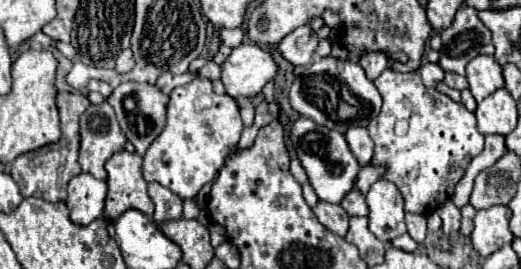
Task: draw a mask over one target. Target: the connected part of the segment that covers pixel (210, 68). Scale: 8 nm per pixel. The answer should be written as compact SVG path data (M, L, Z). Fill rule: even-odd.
M208 62L208 64L204 64L204 68L200 70L200 72L196 72L194 76L206 76L206 78L210 78L210 80L214 80L214 86L216 86L216 90L218 92L222 92L222 94L226 94L226 90L224 90L224 86L222 86L222 82L220 82L220 72L222 72L222 68L216 64L216 62Z

